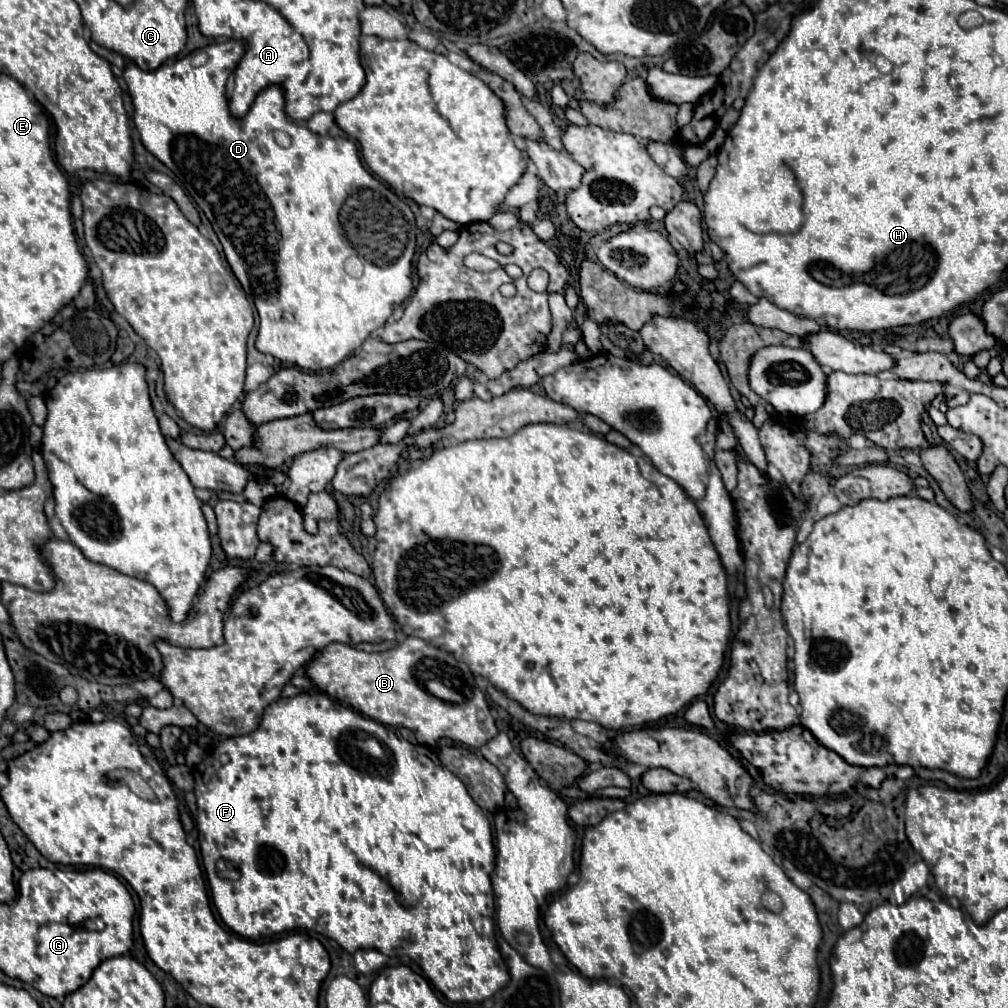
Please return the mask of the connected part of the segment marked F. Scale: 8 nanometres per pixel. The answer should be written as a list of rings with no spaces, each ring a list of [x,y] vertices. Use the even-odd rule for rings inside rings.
[[[305,691],[295,697],[277,699],[269,703],[255,731],[251,731],[249,735],[229,737],[221,741],[195,767],[193,777],[195,777],[195,797],[197,797],[197,831],[199,831],[203,865],[207,871],[209,885],[211,885],[211,897],[223,923],[235,933],[239,933],[241,937],[259,941],[259,939],[269,939],[271,933],[307,929],[307,931],[317,931],[329,939],[335,939],[347,953],[355,953],[357,949],[371,947],[389,957],[407,955],[415,963],[420,963],[425,977],[451,1003],[481,1003],[483,999],[491,997],[495,991],[499,991],[501,987],[509,983],[507,965],[501,959],[501,953],[495,943],[495,897],[493,897],[493,887],[491,887],[491,877],[489,877],[495,867],[495,847],[493,847],[491,825],[485,813],[467,793],[465,785],[449,769],[441,765],[439,757],[431,749],[399,739],[385,725],[353,711],[351,707],[339,701],[333,701],[321,691],[315,691],[315,693]],[[359,731],[367,733],[369,737],[379,739],[391,751],[393,761],[385,763],[381,759],[375,759],[363,753],[353,741],[359,735]],[[219,859],[237,863],[241,877],[237,881],[219,877],[215,871],[215,865]]]

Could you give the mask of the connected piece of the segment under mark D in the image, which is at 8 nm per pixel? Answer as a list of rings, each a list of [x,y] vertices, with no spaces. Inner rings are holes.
[[[229,39],[223,43],[213,43],[207,47],[195,50],[194,52],[180,57],[173,63],[165,63],[155,71],[143,71],[139,67],[135,67],[135,63],[127,63],[123,69],[123,81],[127,83],[127,91],[131,95],[133,101],[133,123],[139,131],[141,143],[145,145],[145,149],[149,153],[153,153],[167,169],[171,169],[179,181],[179,185],[183,187],[183,191],[195,199],[195,203],[201,207],[201,211],[207,215],[209,223],[213,225],[225,257],[235,273],[235,277],[239,279],[241,287],[245,289],[247,297],[253,299],[257,313],[259,313],[259,335],[257,335],[257,349],[261,353],[269,353],[275,359],[283,361],[283,363],[293,363],[301,369],[309,369],[309,371],[321,371],[321,369],[331,369],[337,363],[341,363],[345,357],[349,357],[357,347],[363,345],[363,341],[381,325],[385,325],[385,321],[391,317],[395,303],[403,303],[411,289],[413,289],[413,281],[411,281],[411,261],[413,261],[413,253],[415,253],[415,235],[417,235],[417,225],[415,225],[415,217],[409,209],[409,205],[399,199],[391,189],[385,189],[385,185],[381,181],[377,181],[359,161],[357,155],[357,147],[351,139],[343,139],[343,137],[321,137],[311,133],[305,125],[293,123],[289,121],[289,117],[283,111],[283,91],[277,85],[271,85],[267,89],[263,89],[257,99],[251,105],[251,113],[247,113],[245,119],[235,119],[229,113],[227,107],[226,85],[228,78],[234,72],[241,55],[245,51],[245,45],[241,41]],[[273,131],[285,131],[291,135],[291,147],[283,149],[275,143],[273,139]],[[351,257],[357,257],[363,271],[353,277],[347,271],[347,263]]]

